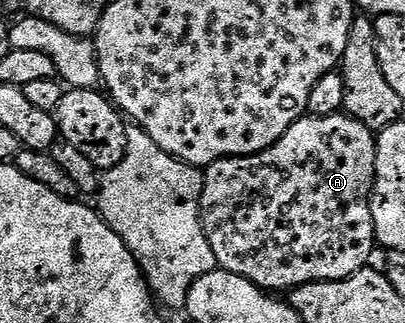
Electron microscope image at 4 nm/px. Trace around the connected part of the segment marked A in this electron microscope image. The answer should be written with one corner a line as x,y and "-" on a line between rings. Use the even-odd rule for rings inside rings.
339,112
330,117
306,115
262,153
253,153
249,157
225,157
222,161
208,166
203,173
205,182
201,192
201,229
207,235
207,243
211,243
211,251
215,251
217,268
239,275
266,291
277,291
273,289
292,291
298,289
300,285
316,281
342,281
366,268
370,264
369,256
372,255
373,249
375,250
373,216
369,199
373,195
373,184
377,178
376,162
377,138
374,130
363,127
363,123
359,123
354,117

